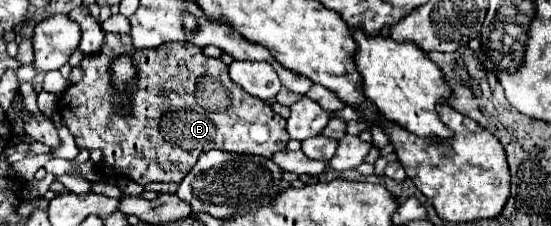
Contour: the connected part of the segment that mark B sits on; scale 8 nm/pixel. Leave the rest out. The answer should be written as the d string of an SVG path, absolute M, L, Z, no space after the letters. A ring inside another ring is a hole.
M106 34L104 46L100 48L100 52L98 52L96 56L92 56L92 58L84 58L84 60L82 60L82 70L84 70L82 80L76 82L76 84L72 84L72 86L68 86L66 92L64 92L64 94L60 96L60 100L58 100L58 110L60 110L62 118L64 118L70 134L74 136L74 140L76 140L76 144L78 144L80 148L88 148L88 150L100 148L100 150L104 152L104 164L102 164L102 166L104 166L104 170L106 170L108 174L128 176L130 180L134 180L134 182L138 182L138 184L142 184L142 186L148 184L148 182L176 182L176 184L182 182L182 178L184 178L184 176L192 170L192 166L196 164L198 156L200 156L202 152L208 152L208 150L214 150L214 148L224 150L224 152L254 154L254 156L272 158L272 154L278 152L278 150L284 150L284 148L286 148L286 142L290 140L290 138L288 138L288 132L286 132L286 120L280 118L278 114L274 114L268 104L260 102L258 98L252 98L250 94L244 94L244 90L240 90L240 86L236 86L236 84L228 78L228 66L226 66L220 58L208 58L208 56L204 56L204 54L202 54L202 48L198 48L198 46L184 46L184 42L170 42L170 44L158 46L158 48L138 50L138 48L132 46L132 40L130 40L128 34ZM120 56L128 56L128 58L134 62L134 66L136 66L136 80L128 86L128 94L126 94L126 102L128 102L128 106L132 108L132 110L128 110L128 114L120 114L120 110L116 110L116 94L118 94L118 90L116 90L116 86L114 86L114 82L112 82L112 80L114 80L114 74L110 72L110 70L112 70L112 60L116 60L116 58L120 58Z

